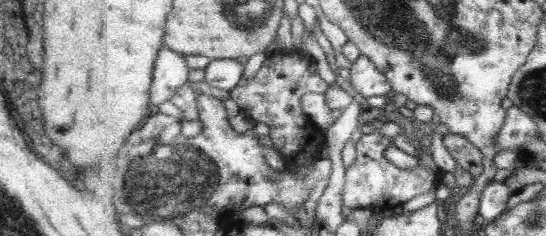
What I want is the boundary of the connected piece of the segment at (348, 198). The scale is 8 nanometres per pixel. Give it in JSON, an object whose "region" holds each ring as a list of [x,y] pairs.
{"region":[[[380,131],[366,132],[356,143],[357,158],[346,170],[346,183],[343,194],[343,205],[352,208],[396,208],[402,206],[415,196],[420,196],[430,190],[436,190],[436,186],[449,180],[449,176],[440,170],[421,171],[418,168],[405,169],[394,166],[384,158],[384,150],[393,144],[393,139],[384,136]]]}

